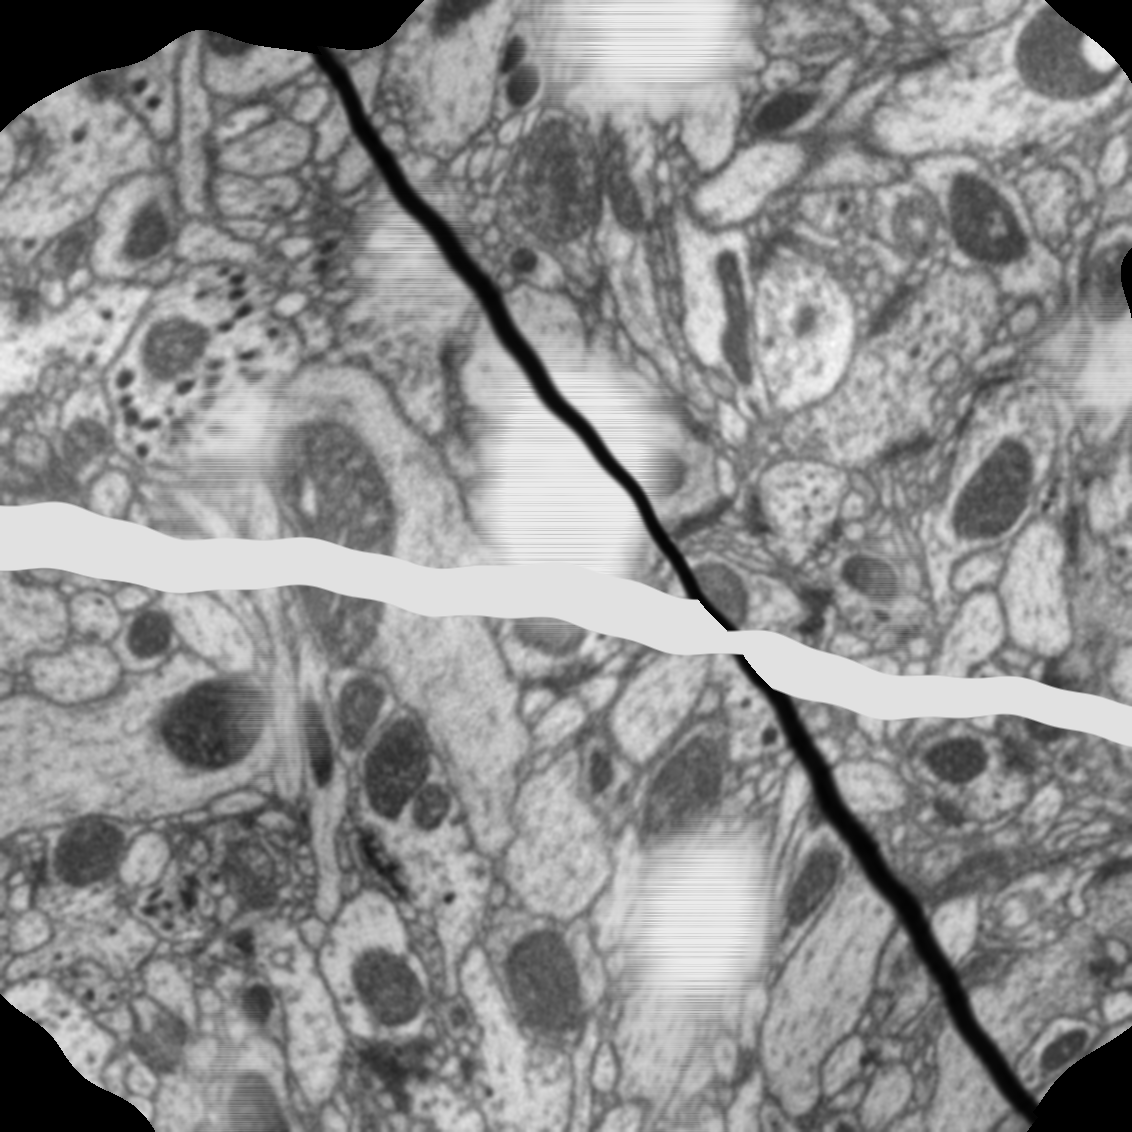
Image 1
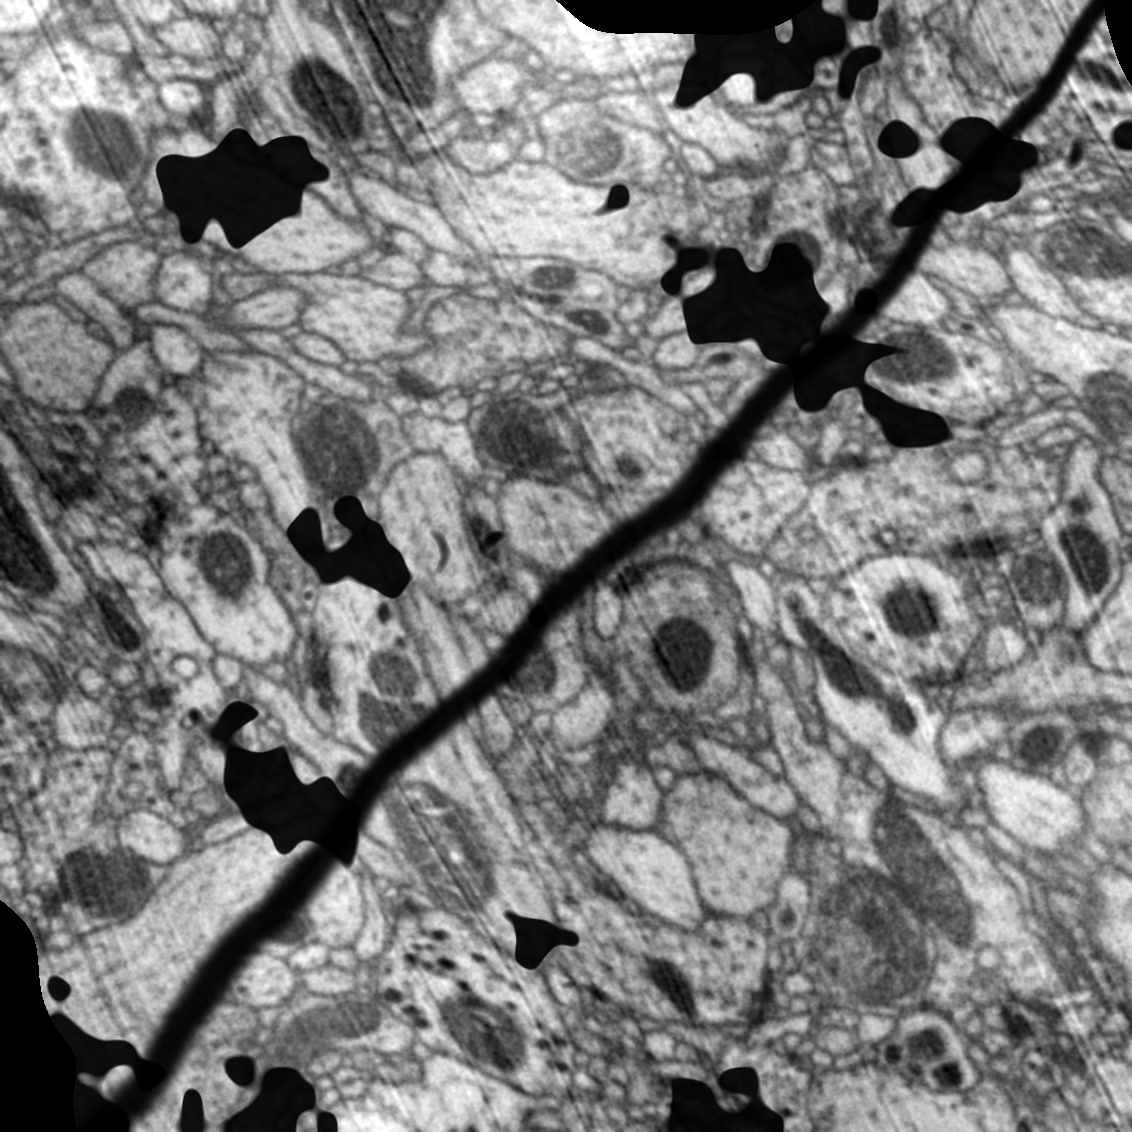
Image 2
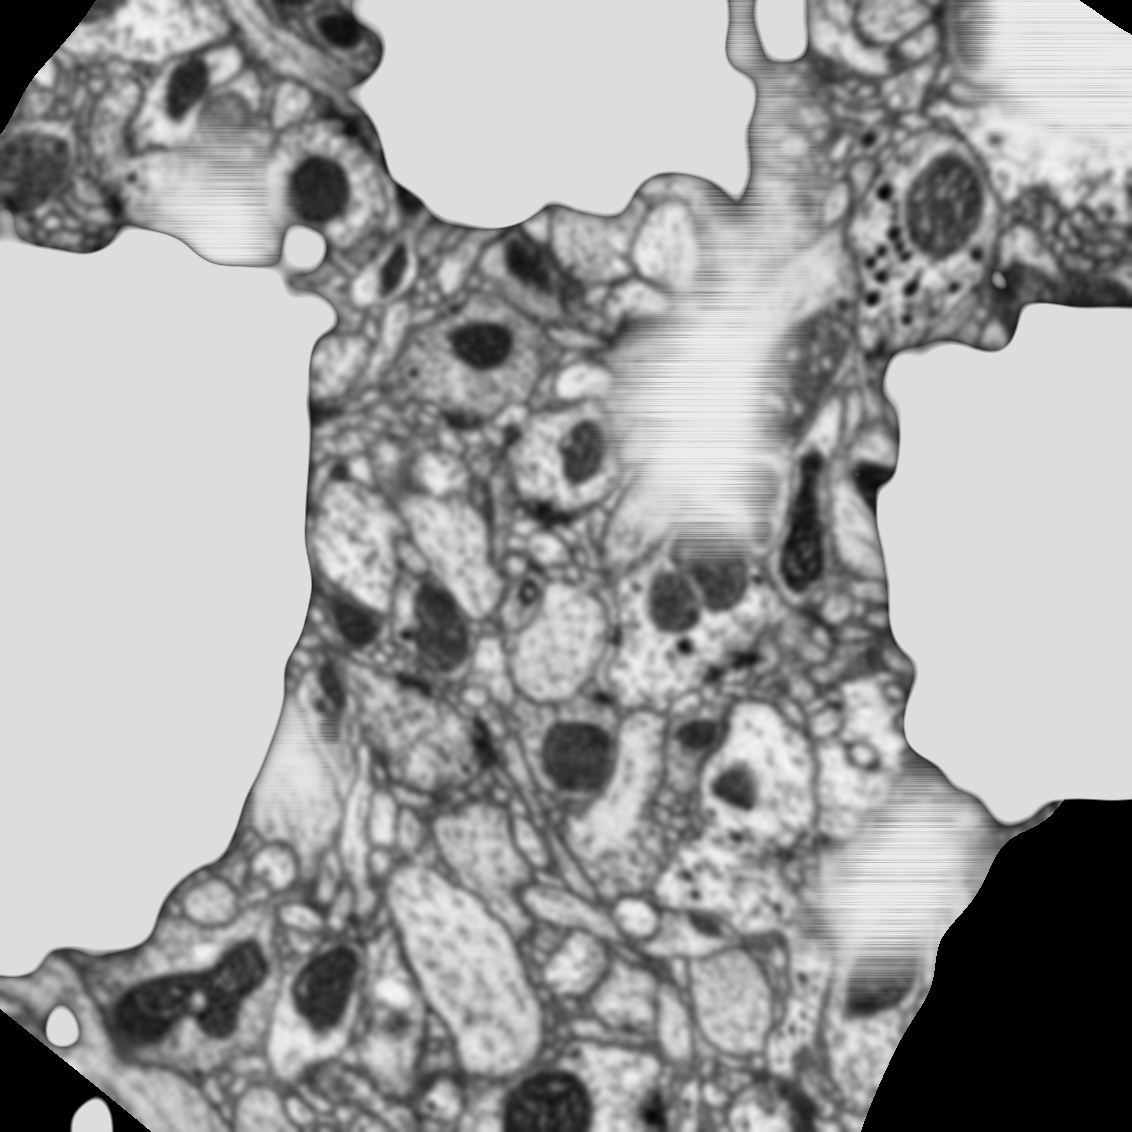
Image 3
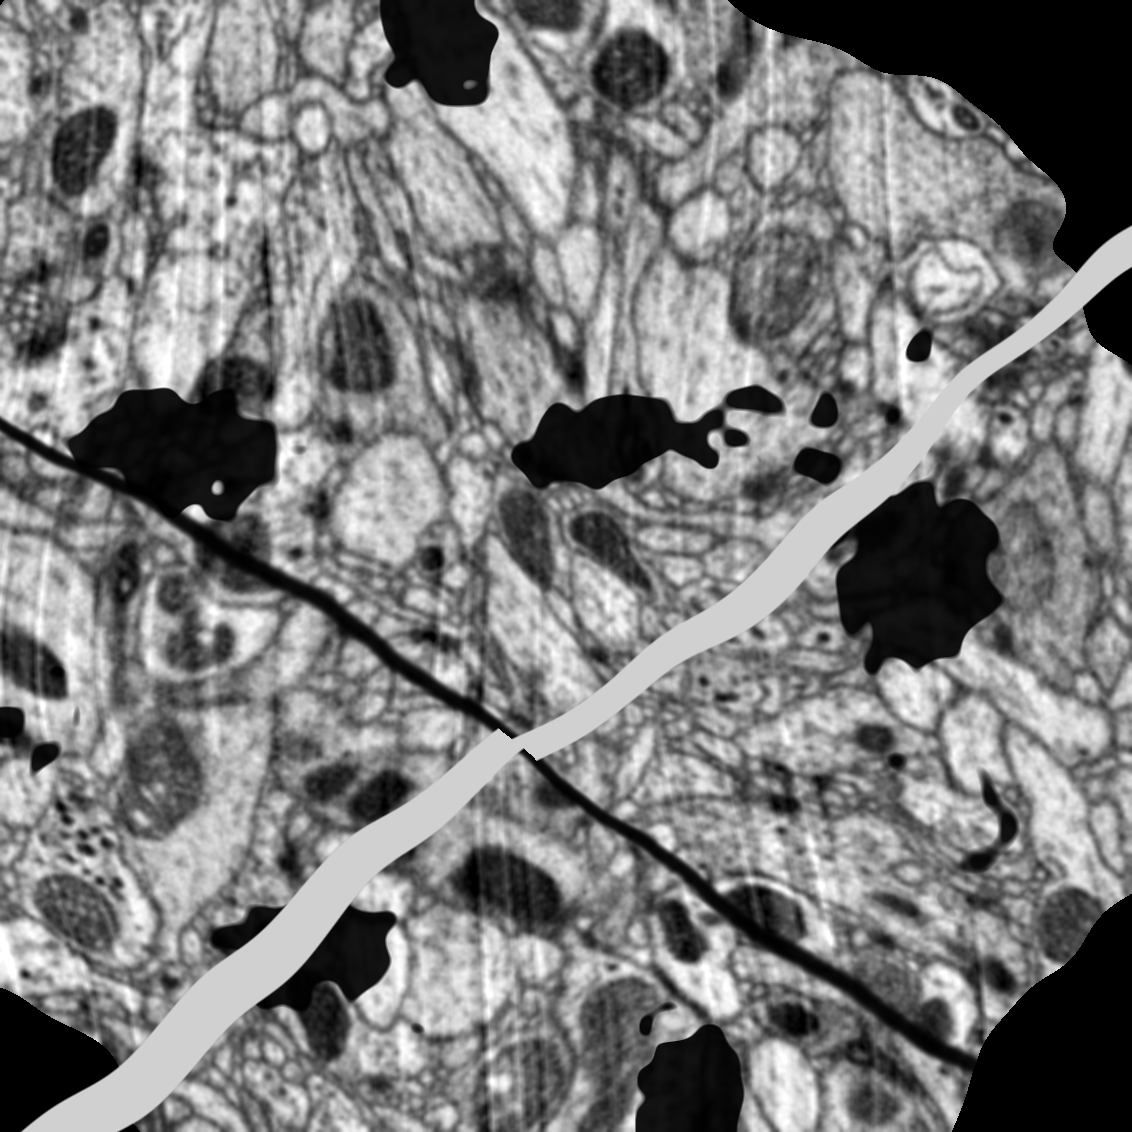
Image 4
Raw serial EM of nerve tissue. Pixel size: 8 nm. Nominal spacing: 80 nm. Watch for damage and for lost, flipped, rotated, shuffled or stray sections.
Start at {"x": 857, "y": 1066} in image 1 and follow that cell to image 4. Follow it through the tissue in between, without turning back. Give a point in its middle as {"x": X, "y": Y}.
{"x": 704, "y": 226}

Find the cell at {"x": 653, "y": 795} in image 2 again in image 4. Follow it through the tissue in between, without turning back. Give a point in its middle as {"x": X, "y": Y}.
{"x": 369, "y": 893}

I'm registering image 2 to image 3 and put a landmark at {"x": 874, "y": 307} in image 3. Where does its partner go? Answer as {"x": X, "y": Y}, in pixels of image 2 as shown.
{"x": 445, "y": 932}

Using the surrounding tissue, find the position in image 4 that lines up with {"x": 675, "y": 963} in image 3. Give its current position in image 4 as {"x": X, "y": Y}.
{"x": 284, "y": 76}

